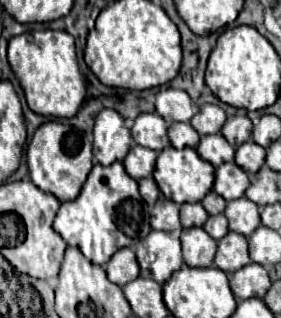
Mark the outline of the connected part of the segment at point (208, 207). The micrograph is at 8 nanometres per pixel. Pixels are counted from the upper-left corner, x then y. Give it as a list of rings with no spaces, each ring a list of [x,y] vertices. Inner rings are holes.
[[[209,191],[209,193],[205,195],[205,199],[201,201],[201,205],[205,207],[205,211],[207,211],[209,215],[217,215],[217,213],[223,213],[227,201],[225,201],[221,195],[217,195],[215,191]]]

